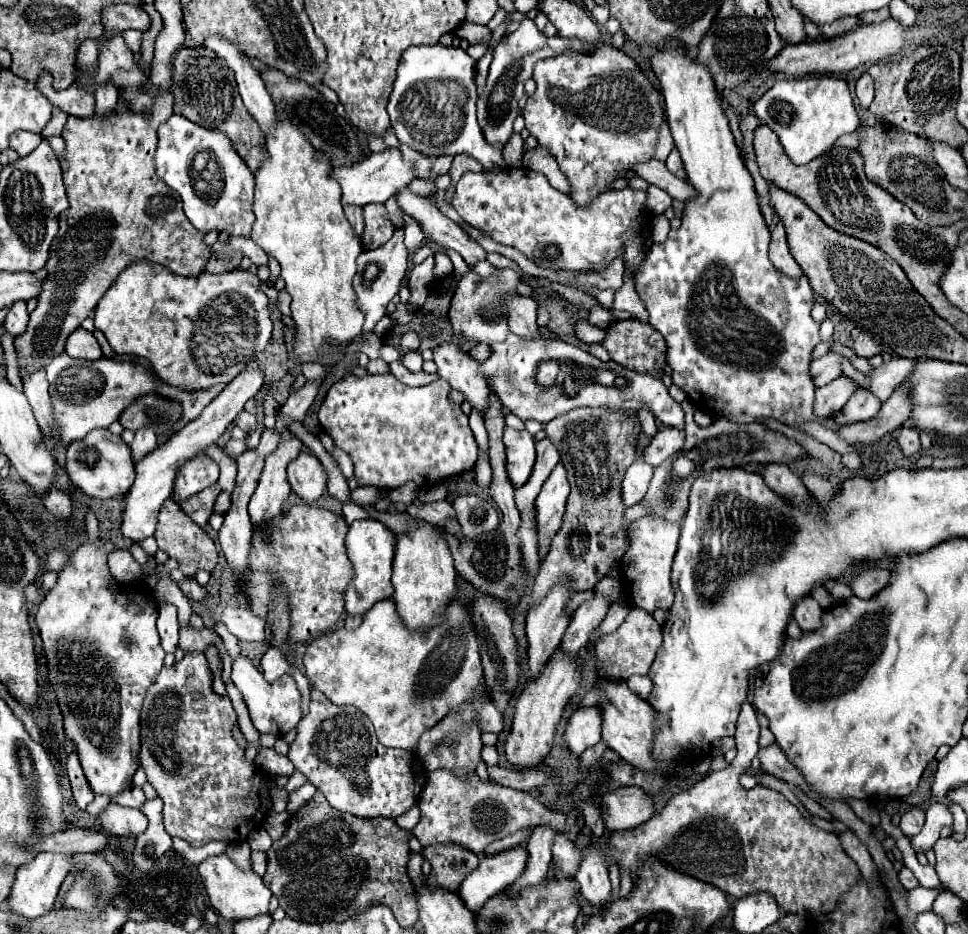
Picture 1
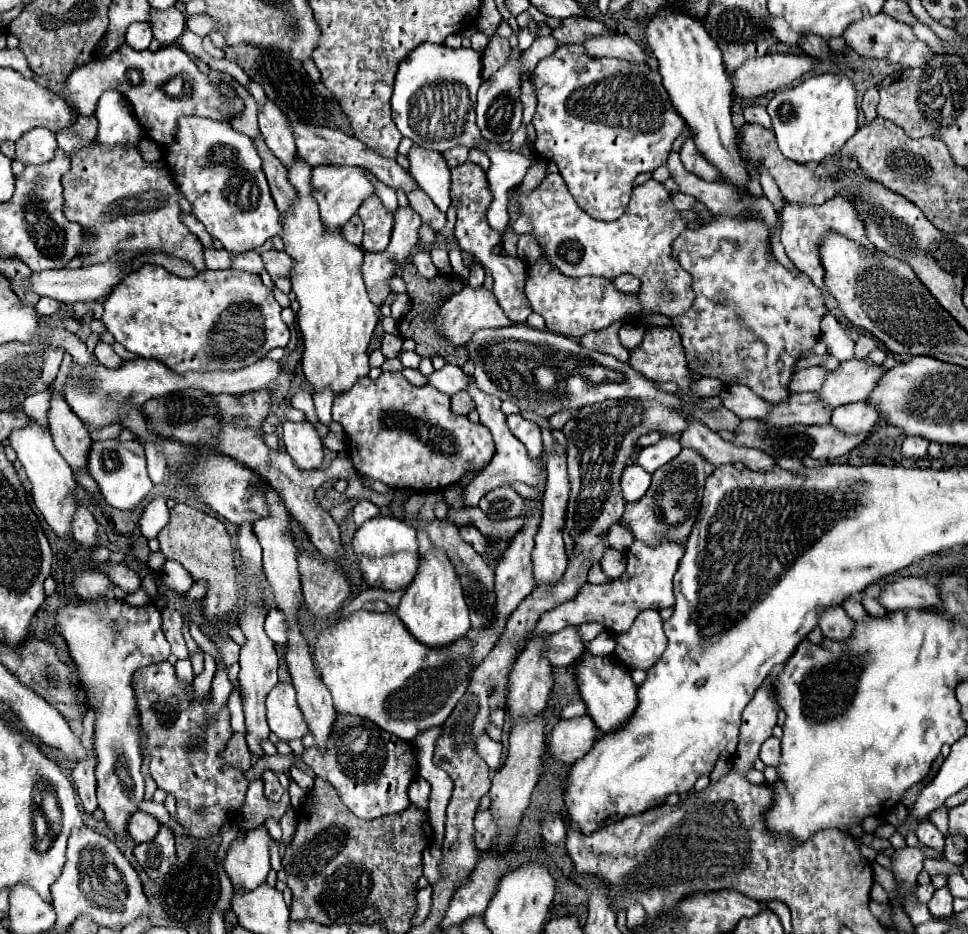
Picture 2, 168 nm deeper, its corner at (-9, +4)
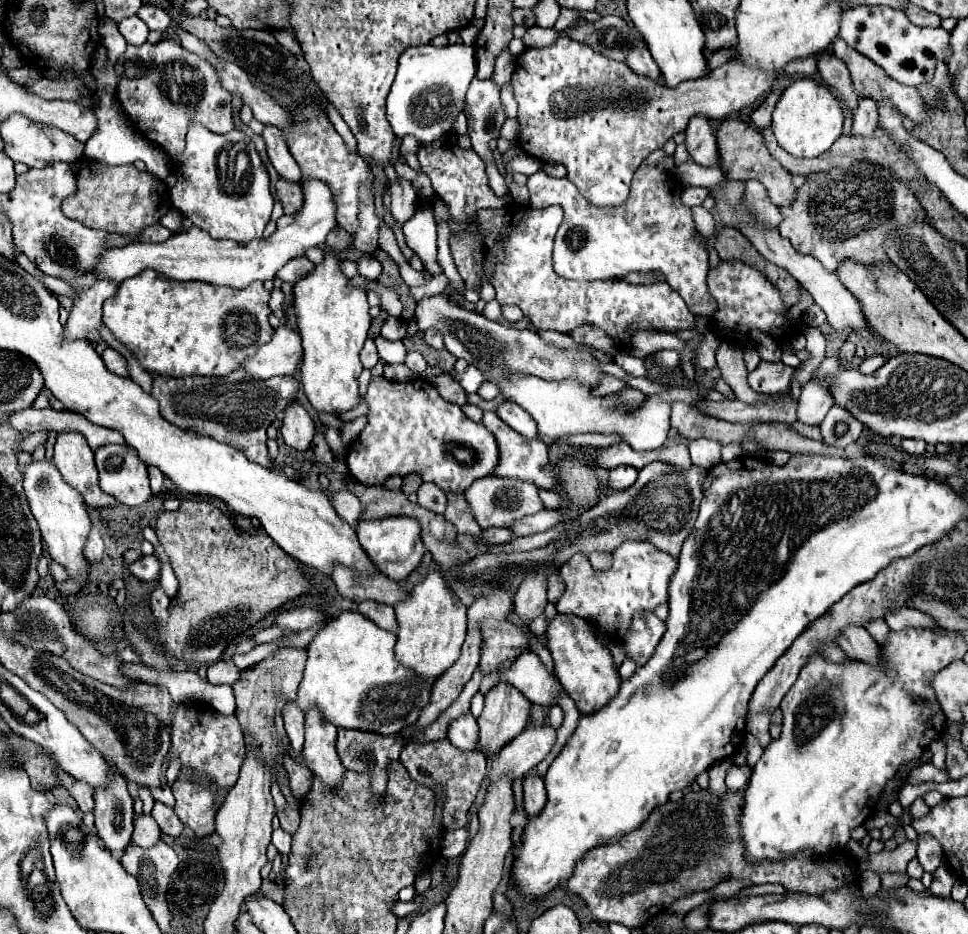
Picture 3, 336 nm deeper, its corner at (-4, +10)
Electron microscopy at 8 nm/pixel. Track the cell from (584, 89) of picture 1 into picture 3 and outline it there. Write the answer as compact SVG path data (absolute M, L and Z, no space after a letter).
M561 36L553 46L549 48L527 48L523 50L517 58L515 58L515 72L513 72L513 78L511 78L511 88L513 88L513 96L519 104L519 112L517 112L517 122L521 126L519 130L519 146L525 154L537 158L539 162L557 162L557 164L563 164L567 168L567 178L581 190L581 194L591 202L591 204L597 204L597 206L619 206L621 202L627 200L629 196L629 186L631 186L631 178L635 174L635 170L639 168L639 164L653 152L653 150L659 150L663 148L663 144L673 138L673 134L677 134L679 130L685 130L687 122L691 116L695 114L703 114L707 118L725 118L727 114L731 112L737 112L749 104L753 104L763 92L767 92L773 82L775 82L777 74L767 74L763 70L755 70L751 66L743 66L739 64L737 60L729 60L727 64L723 64L721 68L715 68L711 70L709 74L705 74L703 78L697 78L697 80L687 80L687 82L681 82L677 84L675 88L667 88L665 84L659 84L659 82L653 82L649 78L643 78L643 76L635 76L635 72L623 64L623 62L617 62L617 60L611 60L611 58L605 58L603 54L597 54L595 50L591 50L589 46L583 46L581 42L575 42L567 36Z

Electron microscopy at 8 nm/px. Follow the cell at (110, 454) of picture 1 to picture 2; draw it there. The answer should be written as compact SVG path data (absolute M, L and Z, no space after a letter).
M102 440L102 442L92 442L90 454L88 454L88 472L96 480L104 500L120 510L132 510L134 506L140 504L142 498L152 490L152 480L148 478L146 472L146 458L144 458L144 448L138 440L122 442L122 440Z

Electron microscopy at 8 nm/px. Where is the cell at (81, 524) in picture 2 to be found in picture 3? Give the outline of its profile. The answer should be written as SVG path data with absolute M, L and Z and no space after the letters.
M93 526L91 528L91 534L89 534L89 540L87 540L87 546L85 546L85 554L87 554L87 560L91 562L91 564L97 564L97 562L101 562L101 558L103 558L103 540L101 540L101 534L99 534L99 530Z

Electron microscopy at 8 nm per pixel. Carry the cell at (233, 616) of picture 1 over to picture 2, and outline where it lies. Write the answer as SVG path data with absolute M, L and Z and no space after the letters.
M270 610L270 614L266 616L264 632L270 640L274 640L274 644L284 644L284 616L280 616L280 612L276 610Z

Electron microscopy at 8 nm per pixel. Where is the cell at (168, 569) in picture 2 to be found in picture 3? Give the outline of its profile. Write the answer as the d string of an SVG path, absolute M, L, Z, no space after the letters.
M141 556L133 564L129 564L129 574L139 580L159 580L161 564L155 556Z

